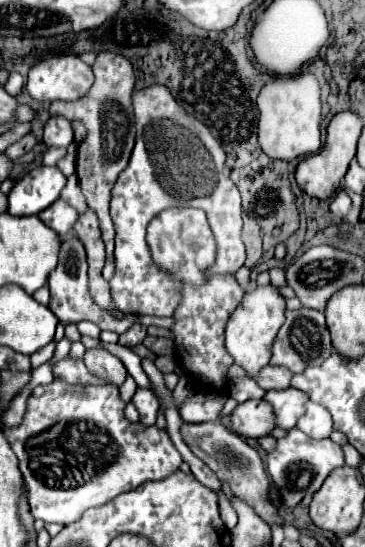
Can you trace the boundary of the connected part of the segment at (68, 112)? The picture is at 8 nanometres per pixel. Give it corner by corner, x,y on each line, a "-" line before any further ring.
98,53
94,65
94,85
90,91
70,103
54,101
50,105
50,115
62,115
70,121
82,121
88,129
86,139
78,147
76,157
76,175
82,187
82,193
88,201
88,207
98,215
102,241
106,245
106,265
102,269
104,279
112,279
114,273
114,223
110,217
110,197
112,187
122,173
122,169
128,165
130,153
134,149
134,137
136,137
136,117
132,111
132,95
134,95
134,69
130,61
118,53

